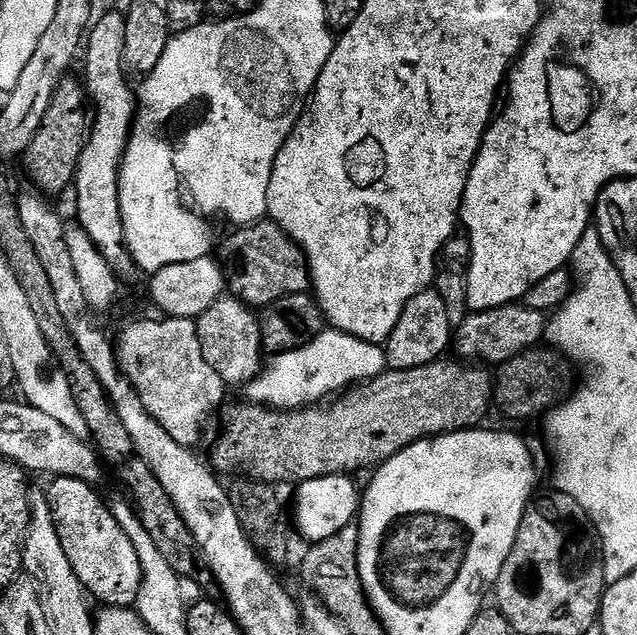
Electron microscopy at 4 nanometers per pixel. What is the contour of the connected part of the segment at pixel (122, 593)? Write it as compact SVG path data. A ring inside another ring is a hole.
M55 477L49 482L50 489L45 490L46 501L50 504L52 519L56 531L60 535L60 543L64 543L64 555L68 555L68 563L72 563L72 571L80 579L87 594L95 602L106 607L134 607L138 604L138 596L142 587L142 567L140 555L128 537L116 523L114 509L102 502L102 497L97 493L95 486L88 481L81 481L75 477Z

